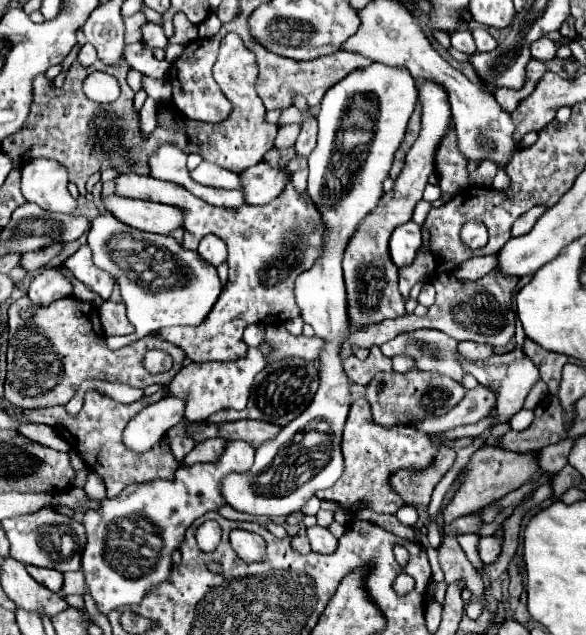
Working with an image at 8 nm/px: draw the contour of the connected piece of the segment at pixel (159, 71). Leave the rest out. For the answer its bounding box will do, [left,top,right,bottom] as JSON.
[124,40,170,78]

